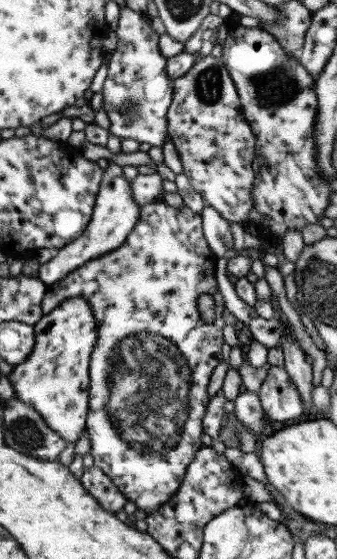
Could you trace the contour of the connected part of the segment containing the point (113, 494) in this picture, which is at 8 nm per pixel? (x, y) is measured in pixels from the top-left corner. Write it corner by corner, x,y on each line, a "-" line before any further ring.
96,465
85,469
79,481
83,487
110,513
123,510
127,498

